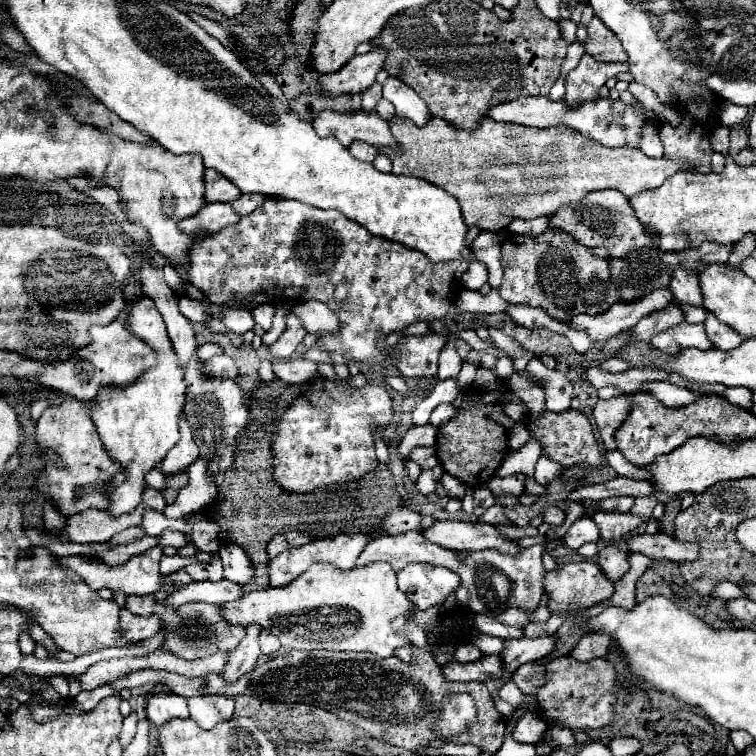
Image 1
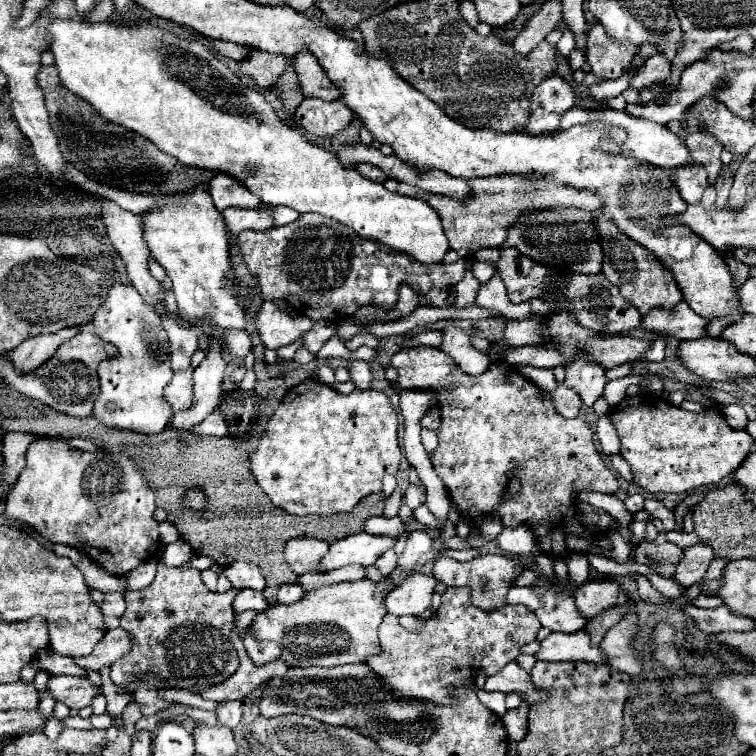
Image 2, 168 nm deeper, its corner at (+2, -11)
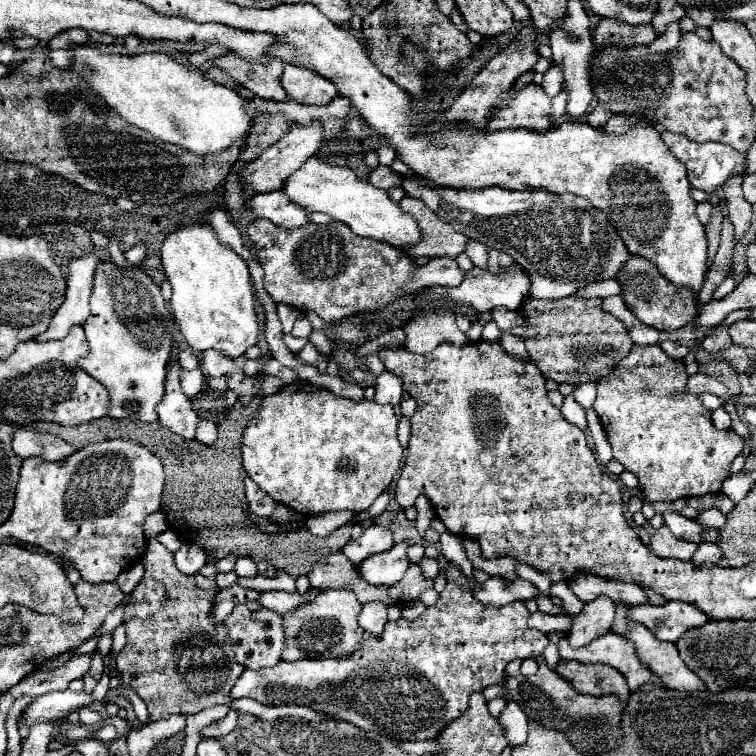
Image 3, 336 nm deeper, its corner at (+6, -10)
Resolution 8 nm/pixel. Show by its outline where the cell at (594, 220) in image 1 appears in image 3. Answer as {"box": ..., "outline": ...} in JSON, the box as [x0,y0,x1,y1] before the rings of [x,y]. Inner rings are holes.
{"box":[616,255,694,329],"outline":[[[630,255],[630,259],[620,267],[616,281],[622,285],[624,303],[640,323],[654,329],[678,329],[690,323],[690,315],[694,315],[694,297],[678,297],[678,289],[666,277],[662,277],[648,259]]]}

